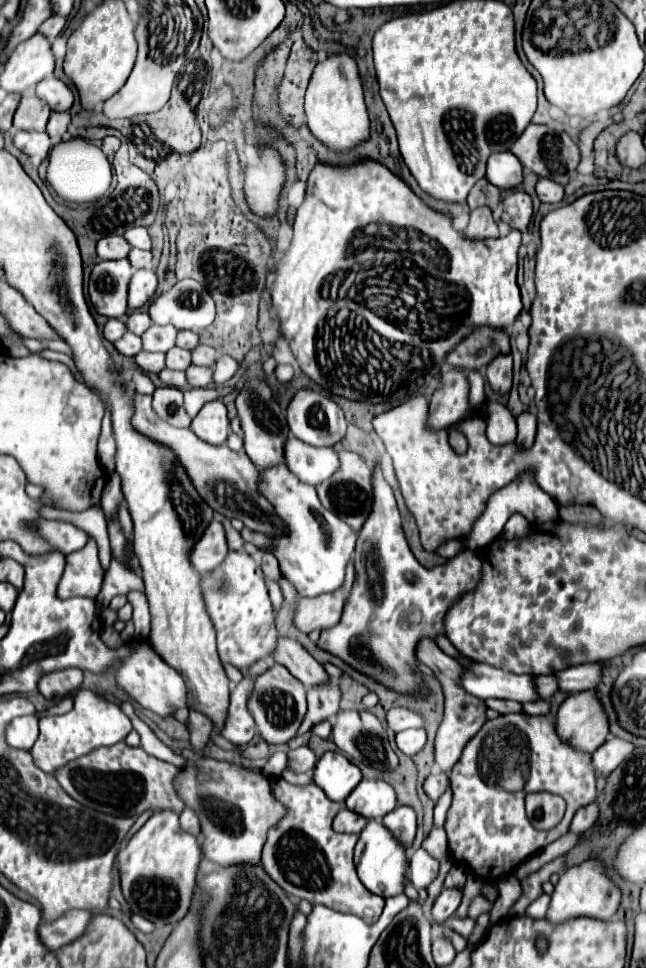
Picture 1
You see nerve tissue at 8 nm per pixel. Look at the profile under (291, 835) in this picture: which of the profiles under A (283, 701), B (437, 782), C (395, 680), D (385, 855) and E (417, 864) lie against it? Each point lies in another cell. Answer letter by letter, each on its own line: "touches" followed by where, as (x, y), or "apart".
A: apart
B: apart
C: apart
D: touches (357, 874)
E: apart

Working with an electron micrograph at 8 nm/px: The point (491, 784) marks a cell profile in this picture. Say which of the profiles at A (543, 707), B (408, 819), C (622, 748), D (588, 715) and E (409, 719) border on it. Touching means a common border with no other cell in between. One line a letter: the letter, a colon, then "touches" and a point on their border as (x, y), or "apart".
A: touches (535, 714)
B: apart
C: touches (594, 768)
D: touches (567, 741)
E: apart

